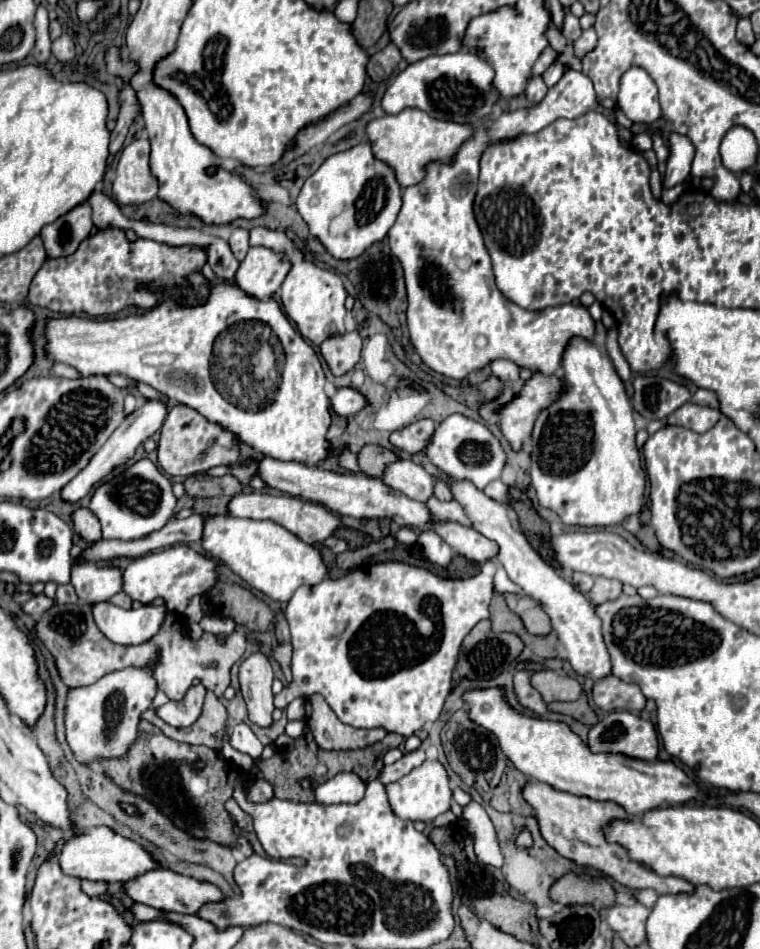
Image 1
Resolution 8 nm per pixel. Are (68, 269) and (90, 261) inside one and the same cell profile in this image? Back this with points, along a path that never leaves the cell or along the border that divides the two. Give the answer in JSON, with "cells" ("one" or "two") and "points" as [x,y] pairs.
{"cells":"one","points":[[78,278]]}

